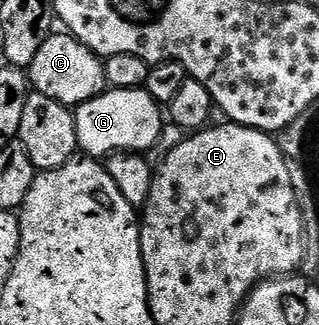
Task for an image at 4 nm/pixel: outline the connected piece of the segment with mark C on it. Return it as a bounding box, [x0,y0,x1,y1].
[26,32,108,108]

